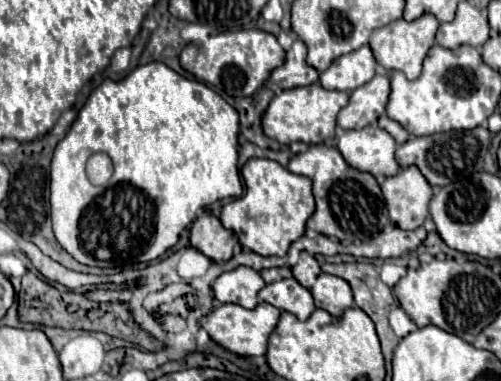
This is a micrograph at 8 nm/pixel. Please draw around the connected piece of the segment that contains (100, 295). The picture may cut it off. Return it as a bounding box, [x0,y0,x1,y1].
[84,289,118,301]

